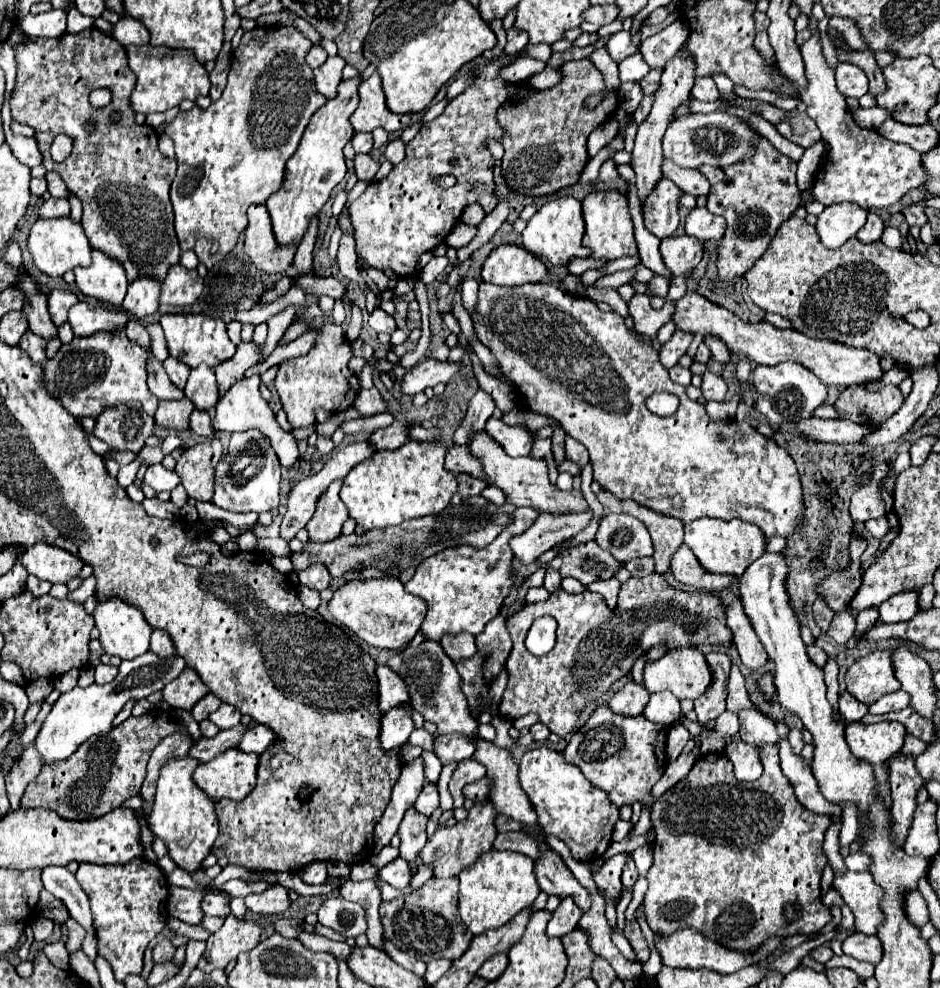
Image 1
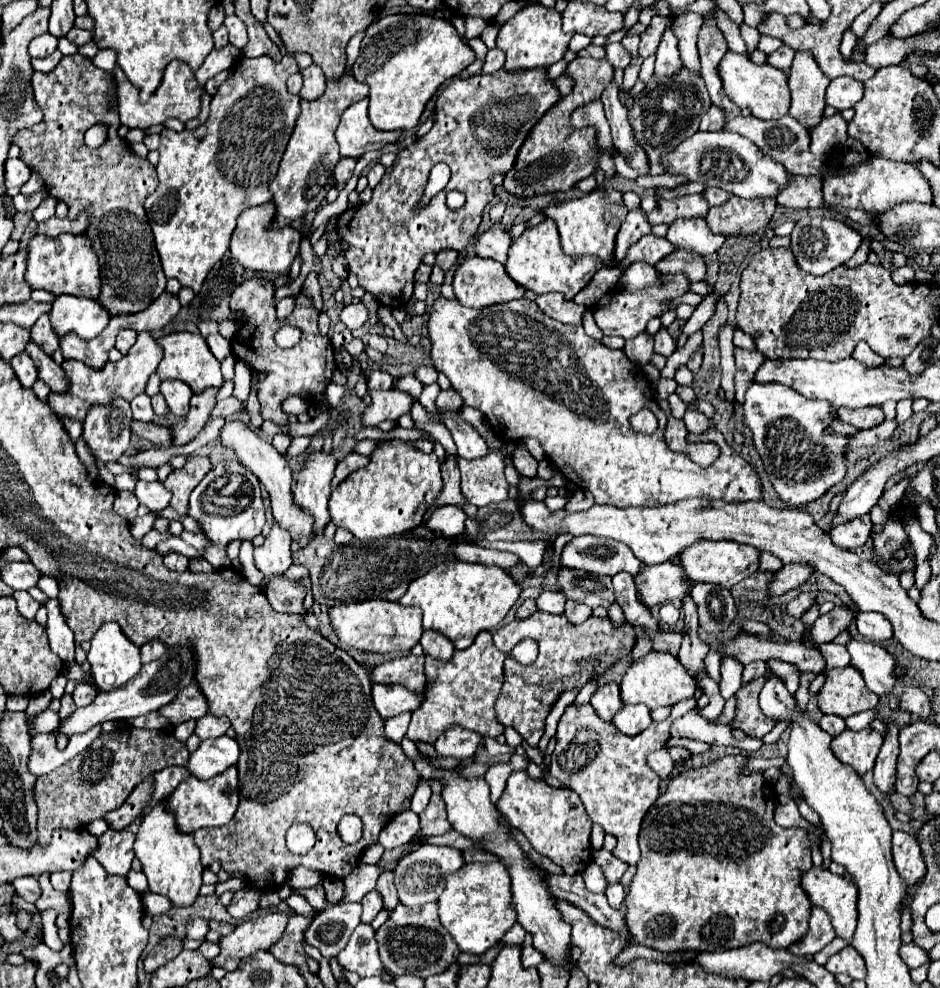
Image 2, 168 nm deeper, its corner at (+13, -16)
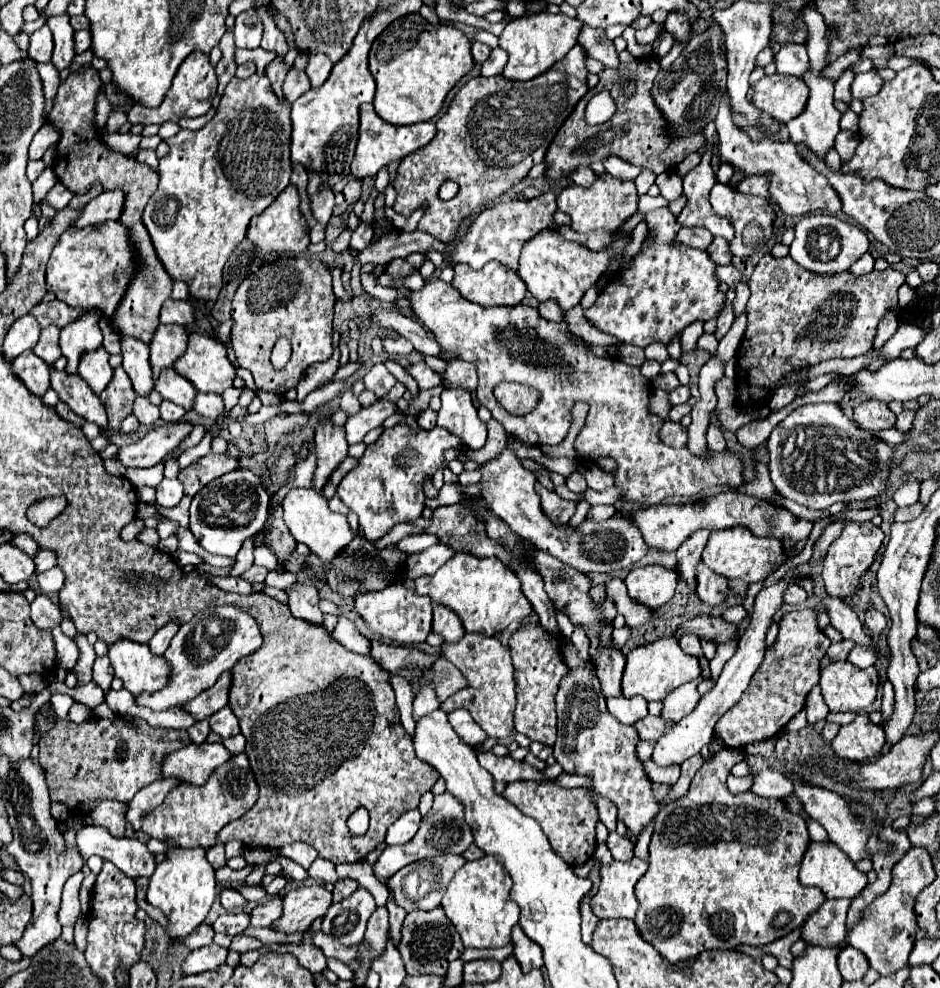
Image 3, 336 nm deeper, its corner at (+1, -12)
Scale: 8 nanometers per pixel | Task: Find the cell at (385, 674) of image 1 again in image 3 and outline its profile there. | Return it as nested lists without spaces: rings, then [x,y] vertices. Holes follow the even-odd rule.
[[[444,656],[436,660],[436,668],[432,670],[432,680],[436,680],[436,692],[440,696],[440,702],[444,702],[448,696],[468,686],[462,672],[452,662],[444,660]]]

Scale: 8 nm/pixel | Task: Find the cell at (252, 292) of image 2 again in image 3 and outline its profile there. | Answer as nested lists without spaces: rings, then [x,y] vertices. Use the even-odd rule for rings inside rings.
[[[282,256],[270,264],[260,266],[254,274],[250,274],[236,290],[232,298],[232,328],[230,328],[230,342],[236,352],[236,358],[244,370],[252,372],[252,378],[258,390],[264,392],[288,392],[296,388],[300,380],[300,372],[304,372],[310,364],[326,362],[332,356],[332,318],[334,318],[334,292],[332,292],[332,274],[328,266],[324,266],[314,256]],[[286,336],[292,344],[292,358],[282,370],[274,370],[270,362],[270,352],[274,342]]]

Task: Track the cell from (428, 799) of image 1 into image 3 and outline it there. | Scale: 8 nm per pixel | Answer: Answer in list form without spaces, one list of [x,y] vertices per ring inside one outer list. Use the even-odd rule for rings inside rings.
[[[410,810],[406,814],[402,814],[386,832],[386,846],[394,846],[394,844],[404,844],[408,840],[412,840],[412,836],[416,834],[416,828],[420,826],[420,812],[418,810]]]

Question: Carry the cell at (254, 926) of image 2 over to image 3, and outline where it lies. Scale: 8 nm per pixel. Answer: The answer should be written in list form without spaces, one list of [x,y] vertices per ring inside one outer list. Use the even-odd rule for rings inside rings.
[[[324,884],[300,886],[296,890],[290,890],[284,898],[284,914],[272,924],[272,928],[284,934],[304,932],[304,928],[308,928],[318,916],[326,914],[330,904],[332,892],[328,892]]]

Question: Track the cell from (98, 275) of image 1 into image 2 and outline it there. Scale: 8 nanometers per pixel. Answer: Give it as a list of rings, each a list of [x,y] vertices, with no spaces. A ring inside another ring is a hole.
[[[64,294],[54,300],[50,320],[58,336],[76,332],[80,338],[90,340],[108,326],[110,312],[94,298]]]

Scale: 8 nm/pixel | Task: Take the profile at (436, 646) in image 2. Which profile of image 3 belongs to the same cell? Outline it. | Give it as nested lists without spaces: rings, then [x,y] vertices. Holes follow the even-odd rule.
[[[432,602],[434,608],[434,622],[432,622],[432,632],[440,634],[446,642],[456,642],[460,640],[460,636],[464,636],[464,628],[460,618],[456,616],[456,612],[452,612],[446,606],[440,606],[436,602]]]

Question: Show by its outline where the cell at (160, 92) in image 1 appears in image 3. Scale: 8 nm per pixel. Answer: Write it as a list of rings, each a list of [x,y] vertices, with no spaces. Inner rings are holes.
[[[192,52],[192,56],[188,56],[184,60],[184,64],[180,64],[174,80],[172,80],[172,88],[168,90],[168,94],[164,96],[162,104],[154,110],[144,108],[140,104],[134,104],[132,110],[128,112],[128,122],[130,124],[164,124],[164,122],[178,122],[180,118],[196,118],[202,116],[210,110],[212,106],[212,98],[216,94],[216,74],[214,74],[214,66],[210,64],[208,54],[204,52]]]

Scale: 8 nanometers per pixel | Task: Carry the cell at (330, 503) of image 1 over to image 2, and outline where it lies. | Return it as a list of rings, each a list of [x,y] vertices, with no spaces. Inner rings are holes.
[[[316,452],[308,456],[302,472],[298,474],[298,484],[294,490],[294,502],[306,510],[314,518],[312,538],[322,536],[324,528],[330,522],[328,514],[328,500],[332,492],[332,476],[334,476],[336,460],[332,454]]]

